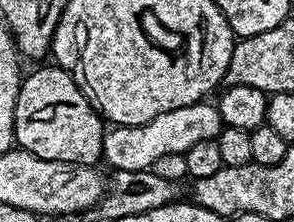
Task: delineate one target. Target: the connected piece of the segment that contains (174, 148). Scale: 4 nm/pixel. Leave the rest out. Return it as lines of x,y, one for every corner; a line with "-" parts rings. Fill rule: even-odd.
208,100
196,101
187,107
175,107
175,111
163,111
142,125
118,125
110,128
103,143
104,164
113,165
114,170
139,171
152,169
155,159
163,155
185,153
194,143
215,141
222,131
221,116
216,104

